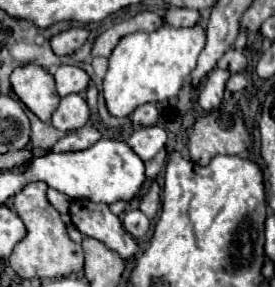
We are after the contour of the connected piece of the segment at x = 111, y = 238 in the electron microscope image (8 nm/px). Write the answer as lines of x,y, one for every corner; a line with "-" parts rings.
75,200
69,214
71,222
83,236
103,242
109,250
117,252
125,260
125,264
129,264
129,260
139,252
137,240
123,230
121,220
111,214
107,204

